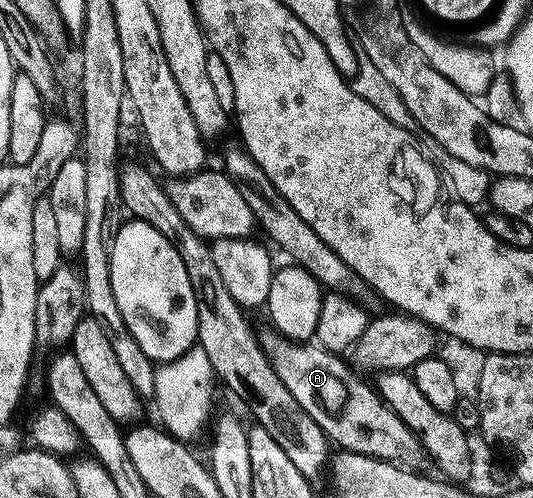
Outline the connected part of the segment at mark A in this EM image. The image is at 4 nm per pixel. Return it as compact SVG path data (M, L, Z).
M267 330L266 333L263 331L260 339L262 348L272 362L280 382L284 382L284 386L288 386L292 398L296 398L296 402L300 402L300 406L309 414L312 422L316 422L316 426L320 426L320 430L324 430L331 445L348 446L349 451L361 456L373 456L375 460L389 460L392 464L405 466L410 470L422 470L425 469L422 468L425 464L431 463L431 456L424 449L421 439L397 416L371 385L369 388L364 381L358 380L357 374L342 361L345 359L341 355L327 352L321 346L286 340L273 330Z

